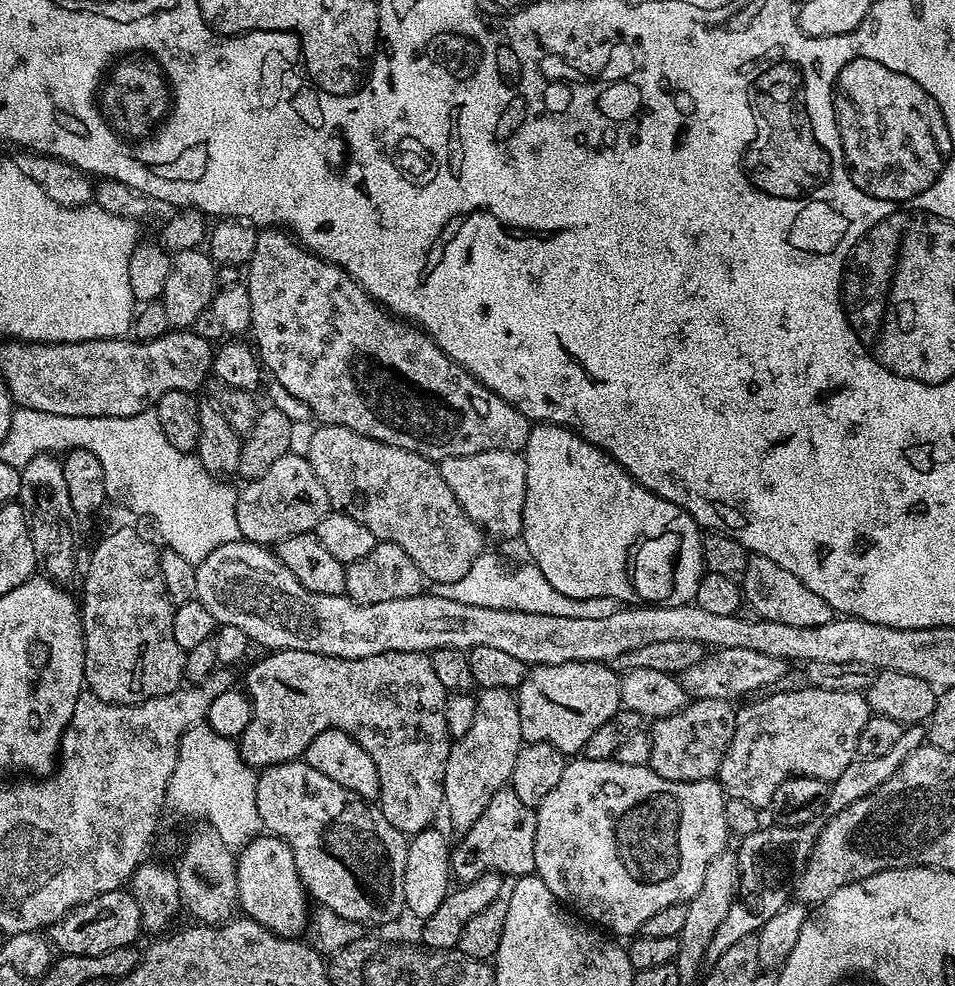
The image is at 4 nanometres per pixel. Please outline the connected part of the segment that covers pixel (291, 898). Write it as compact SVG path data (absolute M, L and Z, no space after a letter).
M260 834L239 849L236 856L236 885L238 886L238 908L247 919L266 926L274 934L290 936L293 938L301 935L300 931L310 924L310 897L304 883L300 881L298 870L294 866L294 854L285 840L271 834Z

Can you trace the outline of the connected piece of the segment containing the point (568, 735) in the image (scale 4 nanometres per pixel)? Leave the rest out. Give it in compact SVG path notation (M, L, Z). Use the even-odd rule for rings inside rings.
M562 662L561 664L537 664L529 667L528 673L520 687L515 689L518 702L518 714L522 726L524 744L546 742L565 754L583 753L590 734L598 730L604 722L614 718L622 705L620 703L620 676L607 663L594 662Z

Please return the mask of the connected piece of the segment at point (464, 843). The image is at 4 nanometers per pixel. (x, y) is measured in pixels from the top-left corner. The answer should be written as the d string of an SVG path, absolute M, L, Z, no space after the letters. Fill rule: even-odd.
M505 786L486 806L482 818L459 837L460 845L452 848L452 875L460 884L474 882L487 872L498 872L508 878L531 876L534 866L534 834L536 813L526 802L521 802L511 787Z

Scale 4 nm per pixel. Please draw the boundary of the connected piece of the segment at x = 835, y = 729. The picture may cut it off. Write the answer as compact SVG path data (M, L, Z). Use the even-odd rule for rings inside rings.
M810 686L806 690L776 690L748 703L752 702L745 708L736 708L734 738L730 738L730 746L720 763L718 783L729 797L742 798L742 802L750 802L750 806L764 810L771 805L778 788L790 777L809 776L831 782L857 758L858 734L862 734L862 726L866 726L870 715L865 693L846 690L831 692Z

